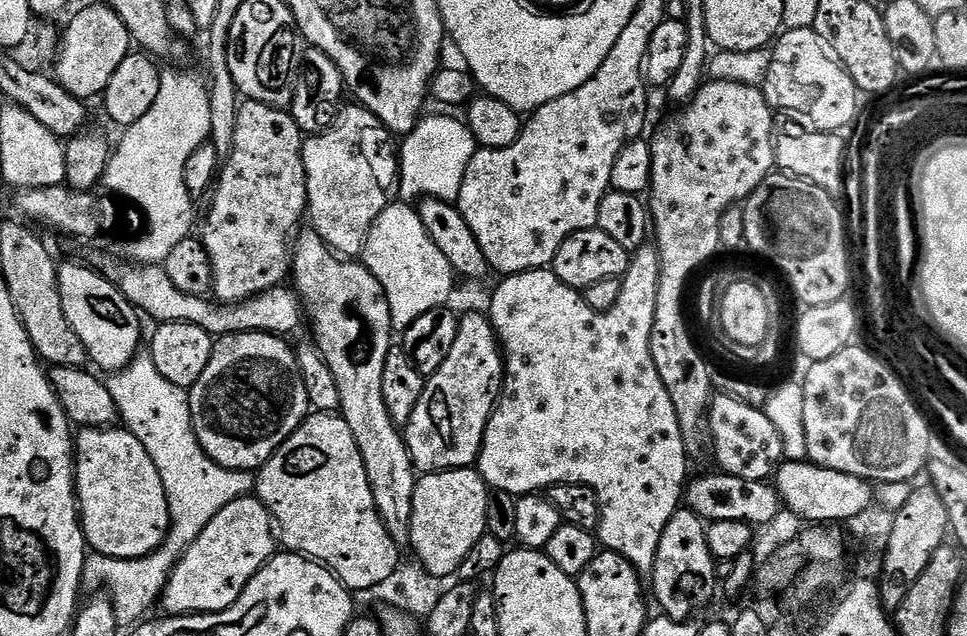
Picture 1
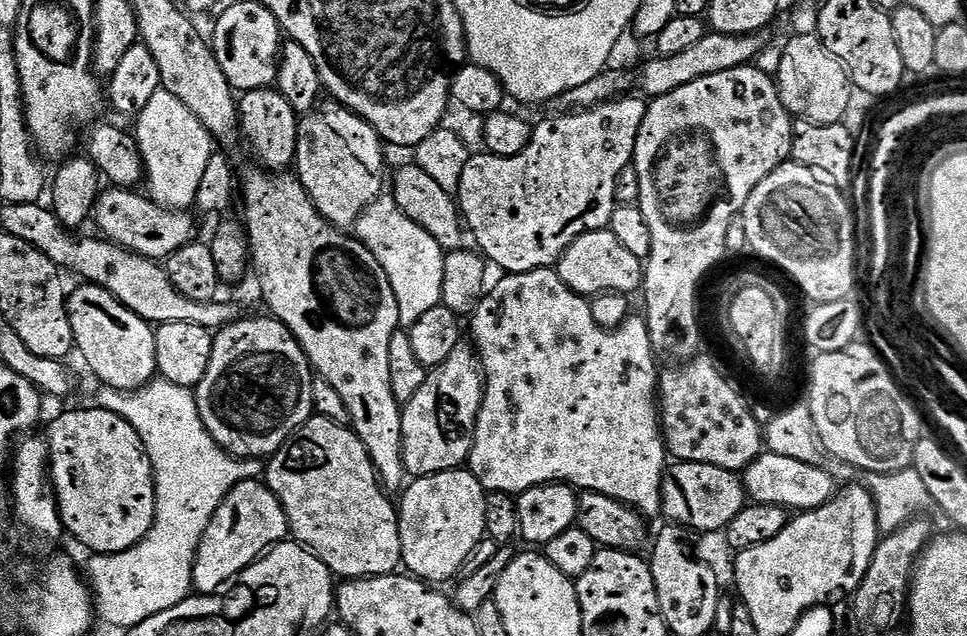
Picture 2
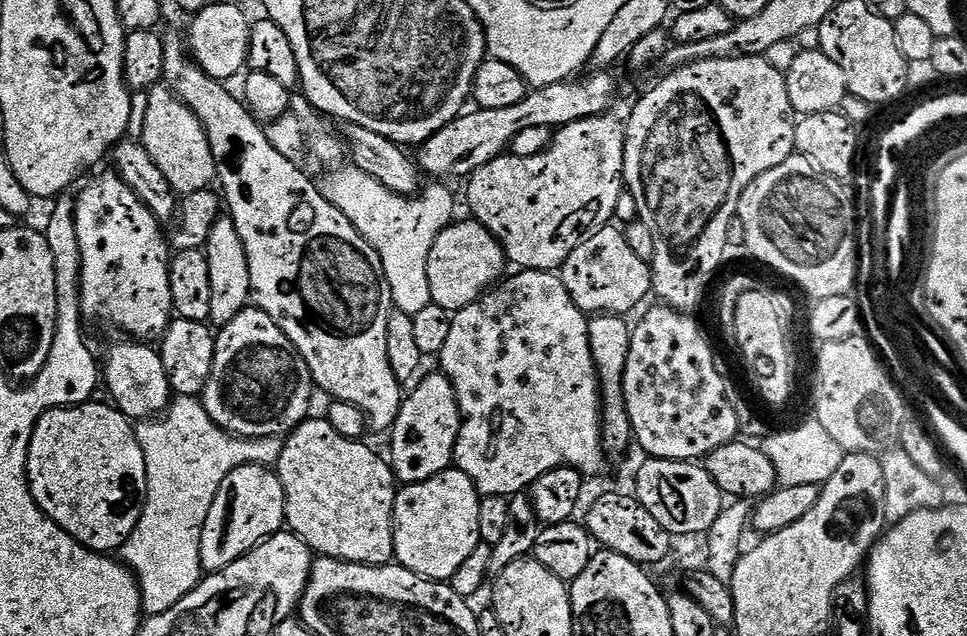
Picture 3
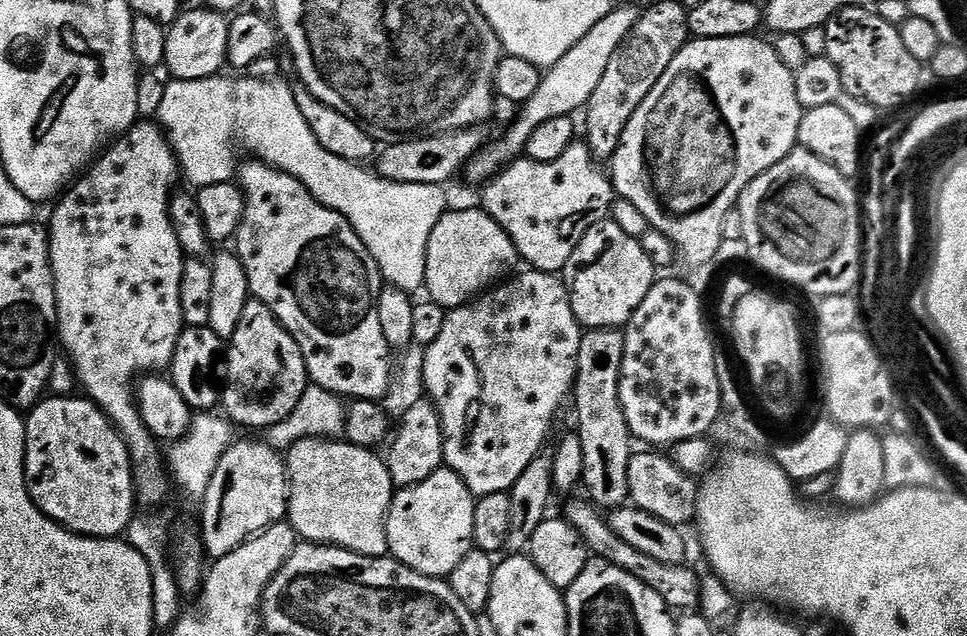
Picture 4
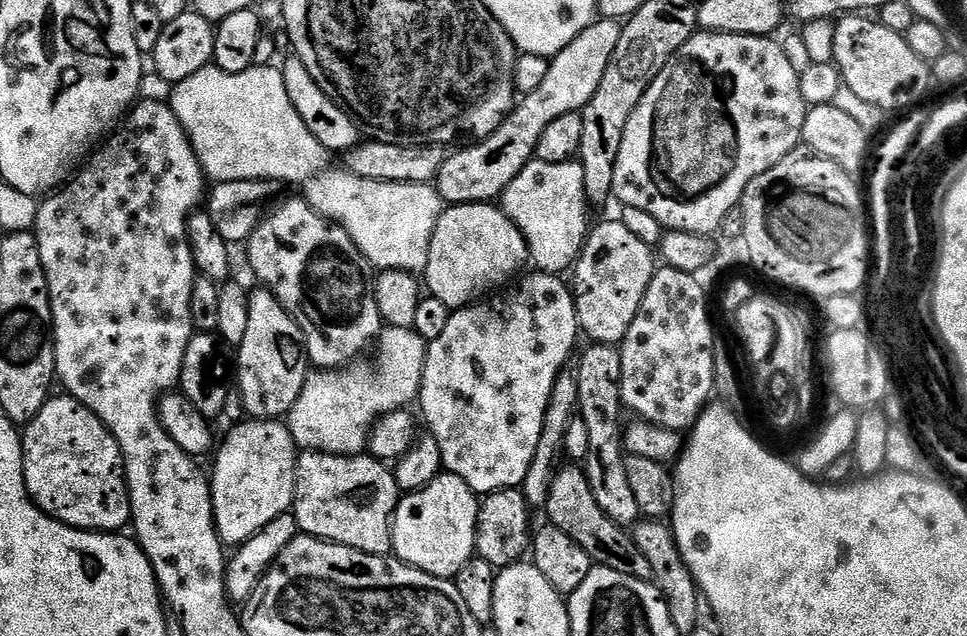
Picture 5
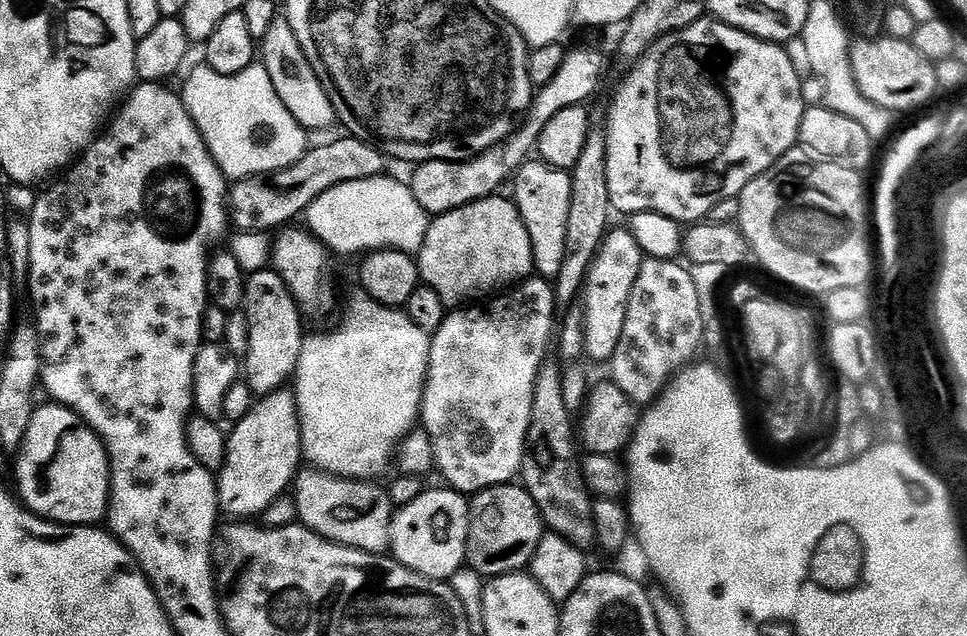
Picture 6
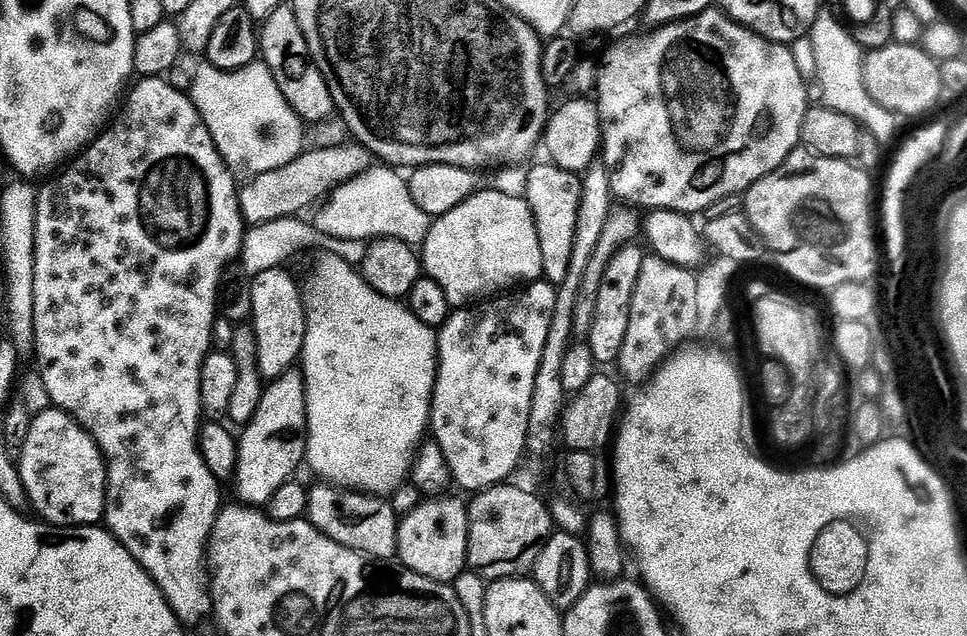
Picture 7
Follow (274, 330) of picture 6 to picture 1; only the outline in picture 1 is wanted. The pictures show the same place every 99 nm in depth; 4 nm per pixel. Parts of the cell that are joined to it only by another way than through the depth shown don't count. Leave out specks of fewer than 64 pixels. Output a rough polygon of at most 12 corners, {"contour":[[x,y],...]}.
{"contour":[[215,341],[190,390],[202,450],[252,472],[310,415],[293,345]]}

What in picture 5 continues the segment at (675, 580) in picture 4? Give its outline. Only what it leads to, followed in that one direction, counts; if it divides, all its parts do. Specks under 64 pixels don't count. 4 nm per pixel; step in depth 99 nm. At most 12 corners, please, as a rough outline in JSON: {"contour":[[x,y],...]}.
{"contour":[[581,467],[555,473],[542,508],[595,565],[651,581]]}

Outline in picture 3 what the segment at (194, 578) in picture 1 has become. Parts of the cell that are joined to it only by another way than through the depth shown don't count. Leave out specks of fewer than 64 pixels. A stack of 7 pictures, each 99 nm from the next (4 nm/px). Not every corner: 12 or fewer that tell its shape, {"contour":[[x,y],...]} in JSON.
{"contour":[[262,464],[230,470],[200,539],[220,572],[285,527],[284,487]]}

